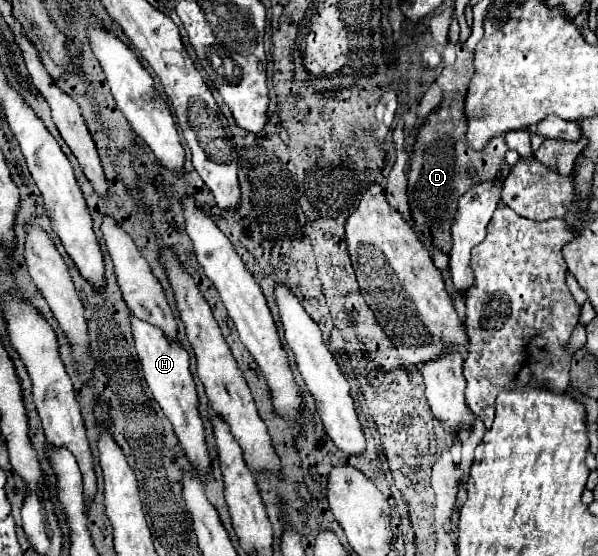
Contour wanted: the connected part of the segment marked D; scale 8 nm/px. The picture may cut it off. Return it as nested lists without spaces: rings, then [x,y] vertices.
[[[462,44],[456,46],[456,54],[458,54],[456,62],[452,66],[446,66],[436,80],[436,84],[442,88],[442,102],[434,112],[430,112],[428,120],[420,126],[410,156],[410,172],[408,172],[408,204],[410,204],[410,216],[416,226],[416,232],[420,232],[424,240],[432,242],[432,246],[444,254],[448,254],[452,248],[450,228],[456,216],[458,198],[474,184],[496,180],[500,166],[504,162],[504,154],[508,150],[502,136],[490,140],[484,152],[472,152],[472,148],[468,148],[464,140],[464,132],[466,132],[464,92],[474,72],[472,68],[474,56]]]

